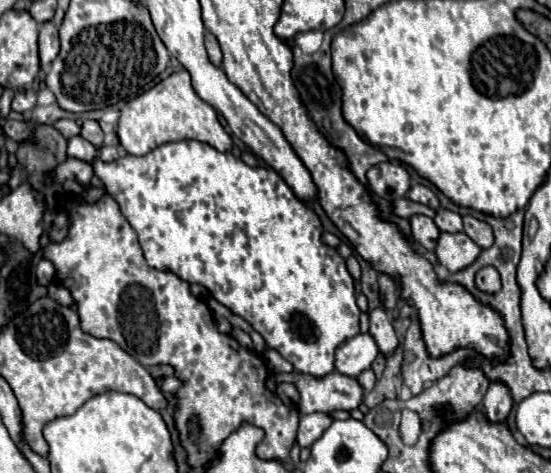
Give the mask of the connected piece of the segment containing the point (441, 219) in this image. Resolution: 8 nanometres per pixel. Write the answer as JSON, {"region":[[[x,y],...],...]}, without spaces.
{"region":[[[439,208],[437,210],[437,216],[435,216],[435,224],[441,232],[463,232],[463,222],[461,222],[461,216],[451,212],[451,210],[445,210],[445,208]]]}

